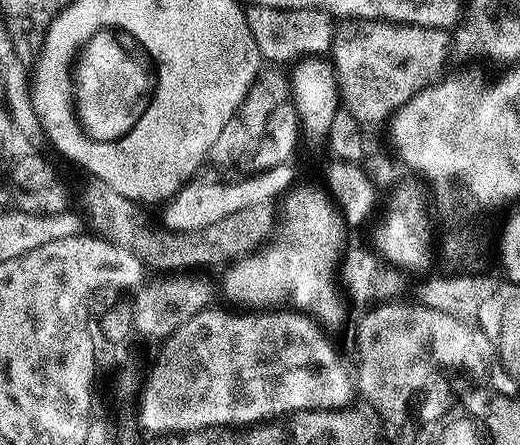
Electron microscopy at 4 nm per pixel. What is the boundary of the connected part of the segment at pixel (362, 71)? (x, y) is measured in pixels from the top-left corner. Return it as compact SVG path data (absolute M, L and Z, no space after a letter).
M343 19L334 26L329 57L335 60L333 76L339 83L341 105L363 127L384 121L415 93L440 76L449 53L449 37L444 30L428 25L404 25L386 19Z

